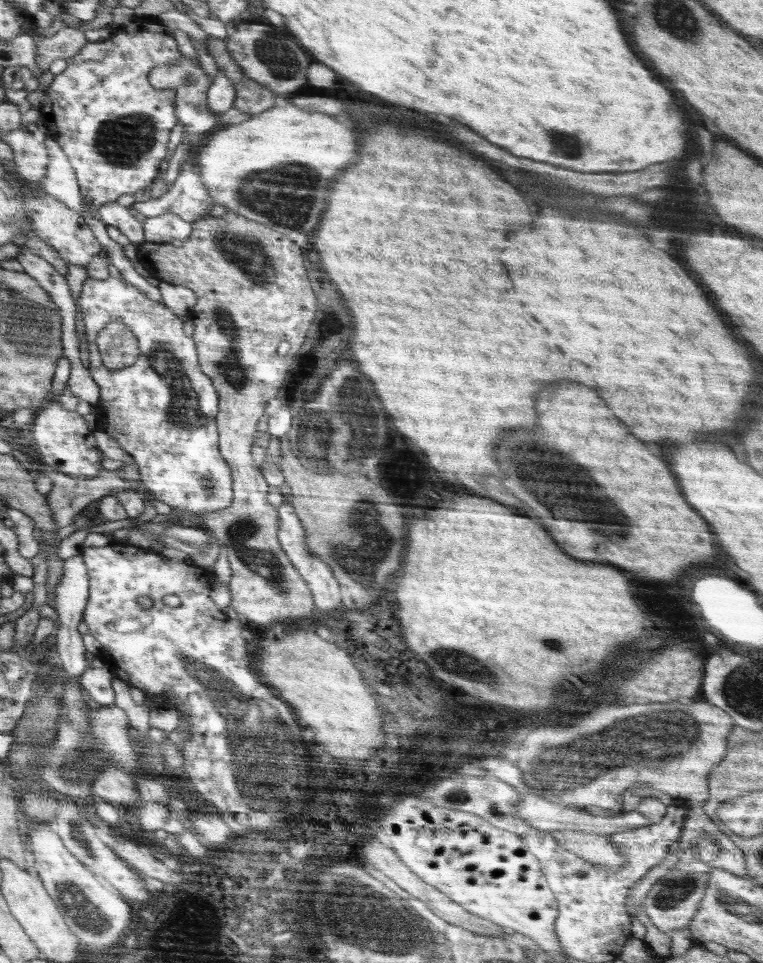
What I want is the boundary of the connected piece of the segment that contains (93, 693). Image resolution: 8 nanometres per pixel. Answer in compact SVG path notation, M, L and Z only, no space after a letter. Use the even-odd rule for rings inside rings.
M107 666L104 668L89 667L81 674L81 683L86 696L101 706L114 705L115 692L112 688L112 678L115 677Z

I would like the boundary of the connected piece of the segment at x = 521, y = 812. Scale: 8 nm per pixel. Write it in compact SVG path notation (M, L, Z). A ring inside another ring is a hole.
M524 794L520 806L515 808L515 814L519 818L528 820L533 828L542 831L552 831L554 828L572 828L572 830L582 830L582 832L600 832L600 834L612 834L612 832L622 832L626 828L639 828L640 826L650 826L646 818L628 818L628 813L616 818L606 818L606 816L594 816L590 812L580 812L580 810L568 810L566 806L552 804L548 800Z

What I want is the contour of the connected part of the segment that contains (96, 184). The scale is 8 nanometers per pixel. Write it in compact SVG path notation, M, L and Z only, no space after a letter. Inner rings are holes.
M132 20L126 26L117 26L117 34L110 38L84 44L76 56L67 58L66 69L54 75L50 86L44 89L40 122L46 126L47 135L56 140L66 154L76 174L80 194L96 209L118 200L122 194L134 194L146 188L154 180L154 174L158 174L168 149L170 131L177 124L174 117L176 91L152 87L148 76L155 66L172 65L180 55L176 40L162 24L148 23L144 27Z

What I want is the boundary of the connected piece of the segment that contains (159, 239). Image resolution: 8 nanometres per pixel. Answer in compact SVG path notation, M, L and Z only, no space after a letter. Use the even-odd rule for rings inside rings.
M166 212L160 216L147 217L143 222L145 242L170 243L173 239L186 240L192 234L192 225Z

